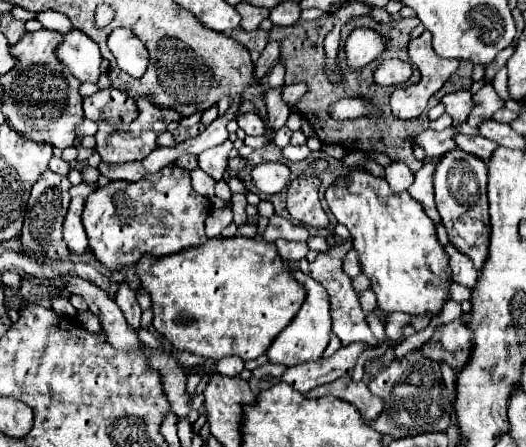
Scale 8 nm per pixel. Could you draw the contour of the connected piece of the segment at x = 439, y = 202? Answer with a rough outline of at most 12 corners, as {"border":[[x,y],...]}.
{"border":[[463,151],[437,161],[435,205],[449,241],[485,261],[489,233],[461,247],[453,223],[475,215],[489,225],[487,165]]}

